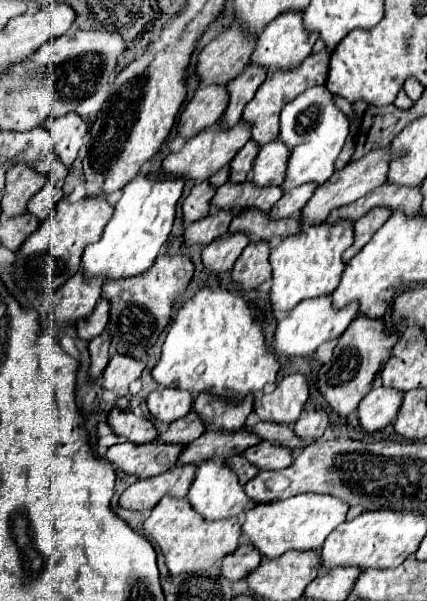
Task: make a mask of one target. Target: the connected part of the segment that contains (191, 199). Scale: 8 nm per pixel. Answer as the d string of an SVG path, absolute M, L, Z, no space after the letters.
M225 165L223 169L219 169L213 177L209 177L203 183L197 183L189 197L183 201L183 219L185 223L193 223L197 219L203 219L209 215L211 209L211 199L213 193L229 179L229 165Z

